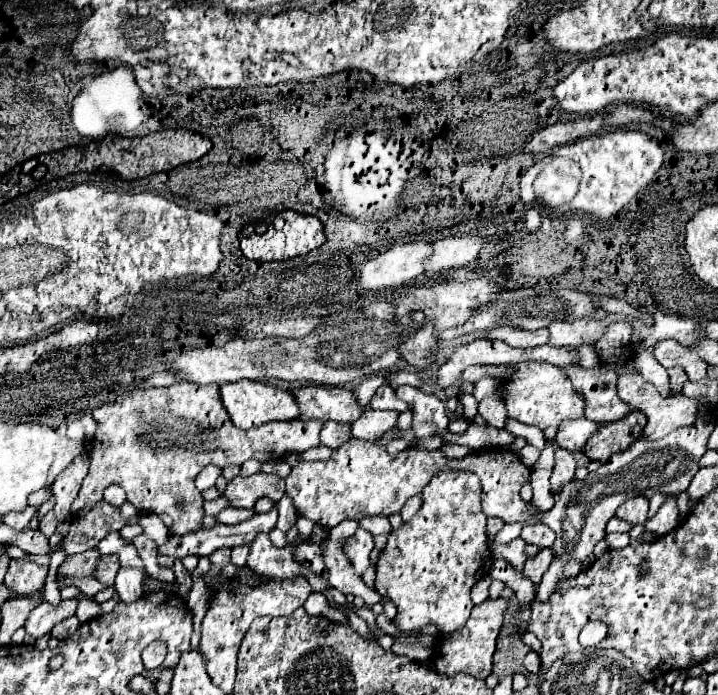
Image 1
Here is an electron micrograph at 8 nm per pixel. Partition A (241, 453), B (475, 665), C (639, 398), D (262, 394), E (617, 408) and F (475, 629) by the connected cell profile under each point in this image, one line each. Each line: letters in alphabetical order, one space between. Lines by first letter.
A
B F
C
D
E

